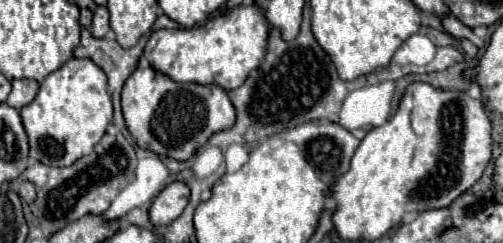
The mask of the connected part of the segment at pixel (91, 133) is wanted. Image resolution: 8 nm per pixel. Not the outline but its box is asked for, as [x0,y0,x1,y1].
[19,57,113,167]

